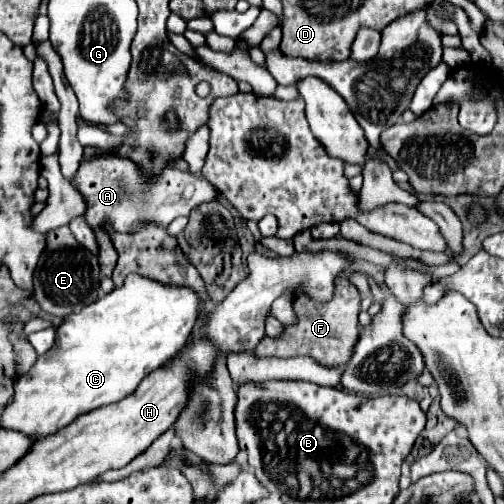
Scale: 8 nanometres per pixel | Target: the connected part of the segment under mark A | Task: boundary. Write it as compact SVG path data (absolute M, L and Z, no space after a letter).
M107 158L107 160L89 160L79 168L79 180L73 184L87 200L87 222L91 228L103 228L105 220L111 220L117 232L135 232L145 220L169 226L177 216L189 216L199 204L211 202L217 198L217 188L207 182L203 176L181 172L177 168L165 168L159 176L147 178L131 160Z

